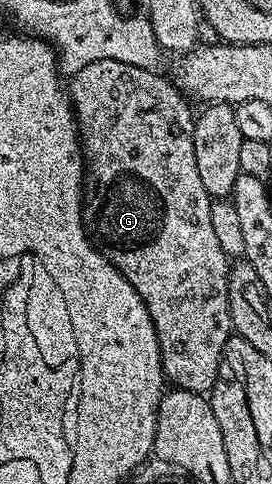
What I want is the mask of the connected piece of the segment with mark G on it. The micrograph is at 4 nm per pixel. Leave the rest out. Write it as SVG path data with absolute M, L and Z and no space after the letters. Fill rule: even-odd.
M94 61L82 69L78 69L76 75L71 76L67 84L66 94L72 104L72 112L76 115L76 125L80 132L82 155L86 160L86 186L84 189L84 226L101 253L134 285L138 297L146 305L150 313L150 321L154 323L154 329L158 335L160 346L160 360L164 370L164 378L173 388L181 391L189 391L195 395L207 396L212 387L218 381L218 365L222 357L222 349L226 341L231 339L232 318L230 317L230 305L228 304L228 269L230 260L226 253L222 253L222 245L218 245L218 237L214 234L214 225L210 222L213 200L208 198L206 188L202 186L202 180L198 178L198 165L194 161L194 118L193 104L185 97L184 93L173 83L171 78L159 75L159 70L151 67L139 67L138 65L126 65L126 61Z

